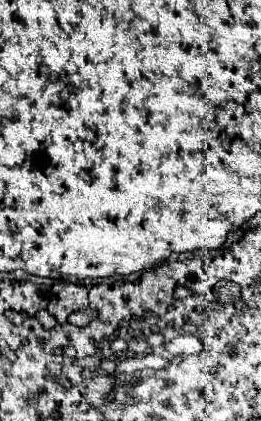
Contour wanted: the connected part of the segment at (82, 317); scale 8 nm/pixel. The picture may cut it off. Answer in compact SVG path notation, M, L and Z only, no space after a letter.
M87 310L85 312L75 312L75 314L71 314L69 318L67 318L67 322L76 327L84 327L90 321L92 321L97 315L96 311Z

